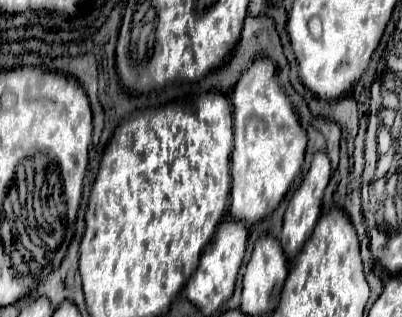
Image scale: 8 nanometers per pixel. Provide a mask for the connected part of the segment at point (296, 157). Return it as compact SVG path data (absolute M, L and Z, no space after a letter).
M266 56L252 60L230 96L234 108L230 214L236 220L254 224L274 212L294 178L300 174L304 164L306 132L294 114L288 94L278 84L276 64Z

